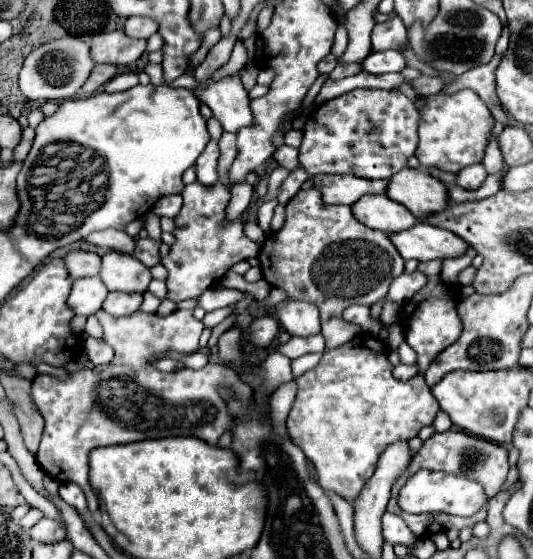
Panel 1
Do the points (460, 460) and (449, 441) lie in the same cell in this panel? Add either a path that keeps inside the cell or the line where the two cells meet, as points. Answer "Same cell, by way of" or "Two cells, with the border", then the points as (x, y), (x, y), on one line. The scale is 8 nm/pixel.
Same cell, by way of (455, 451)

